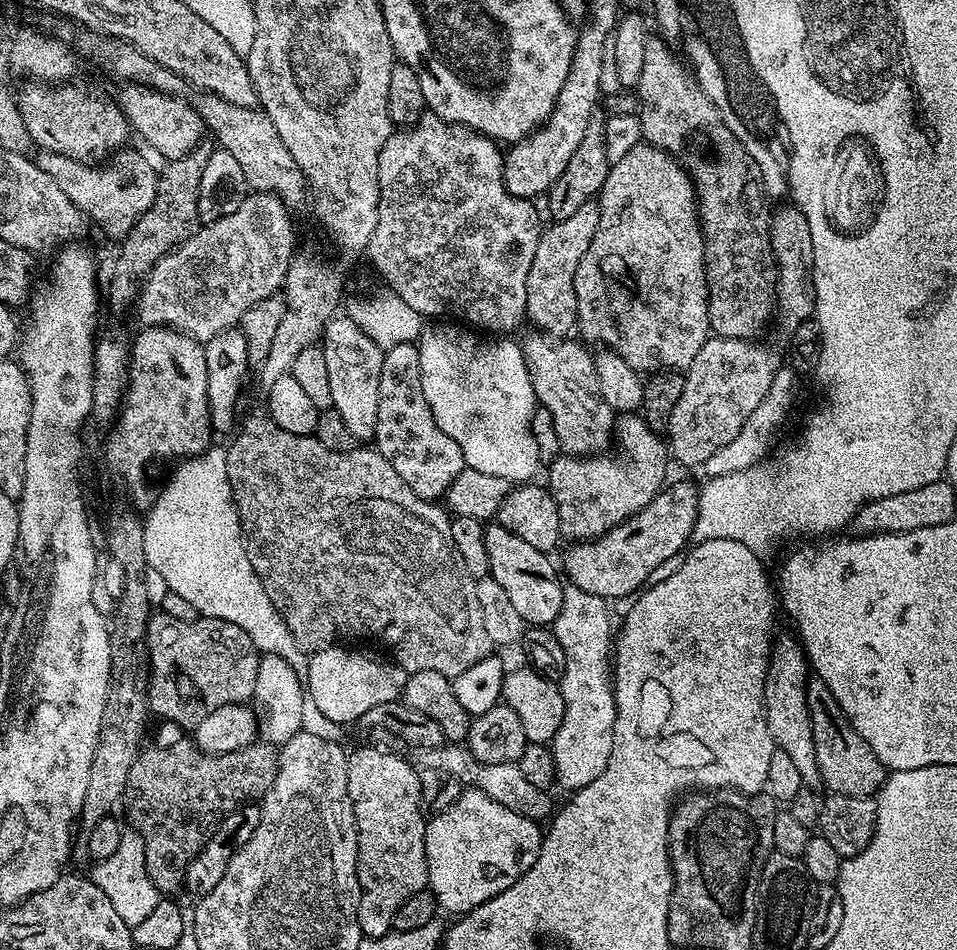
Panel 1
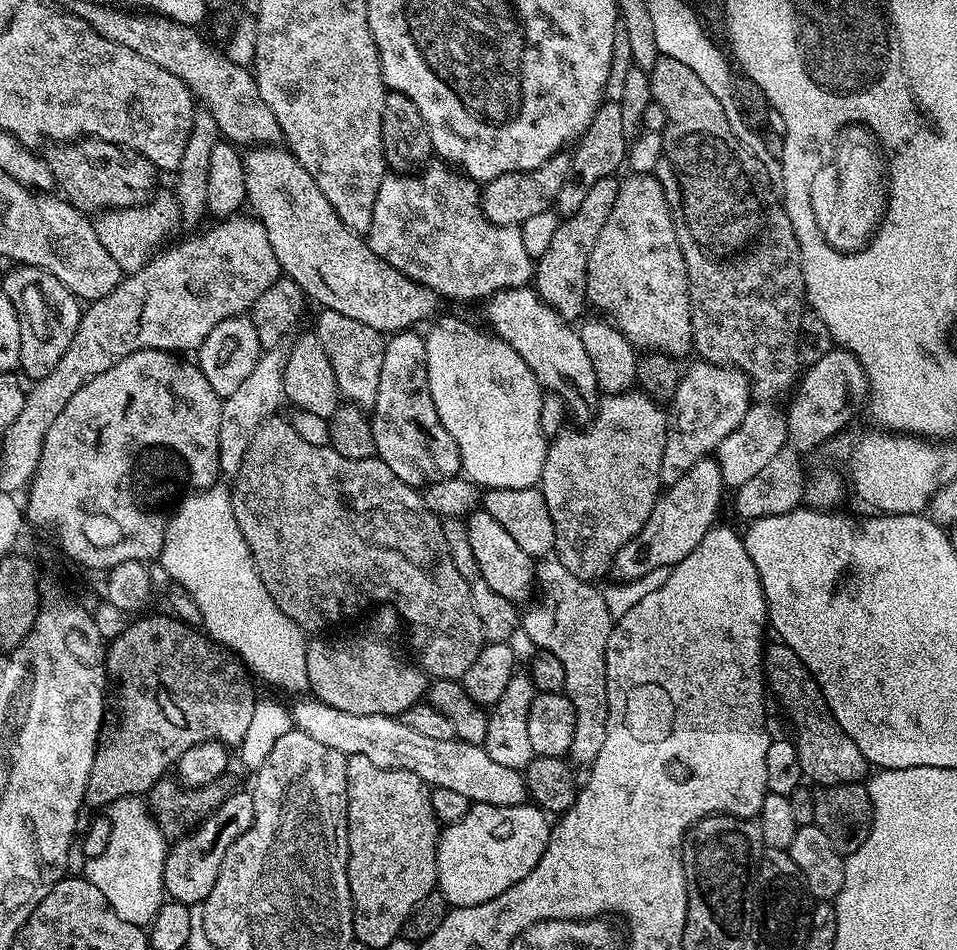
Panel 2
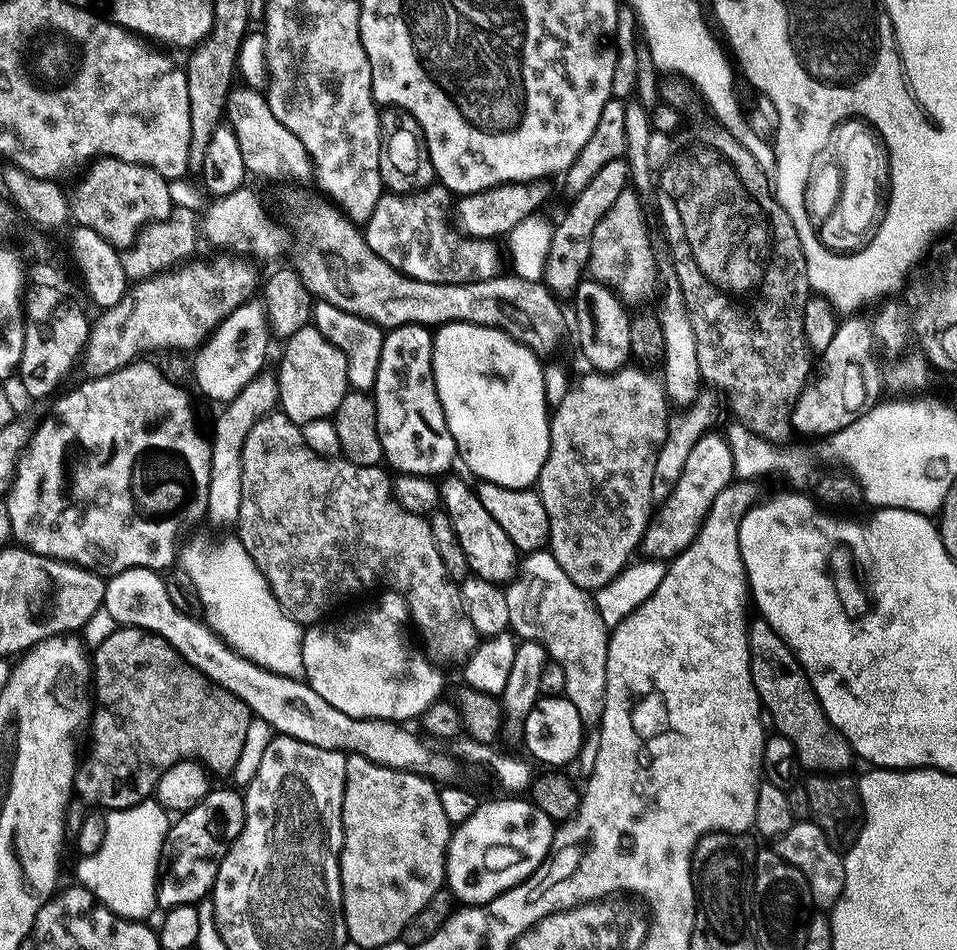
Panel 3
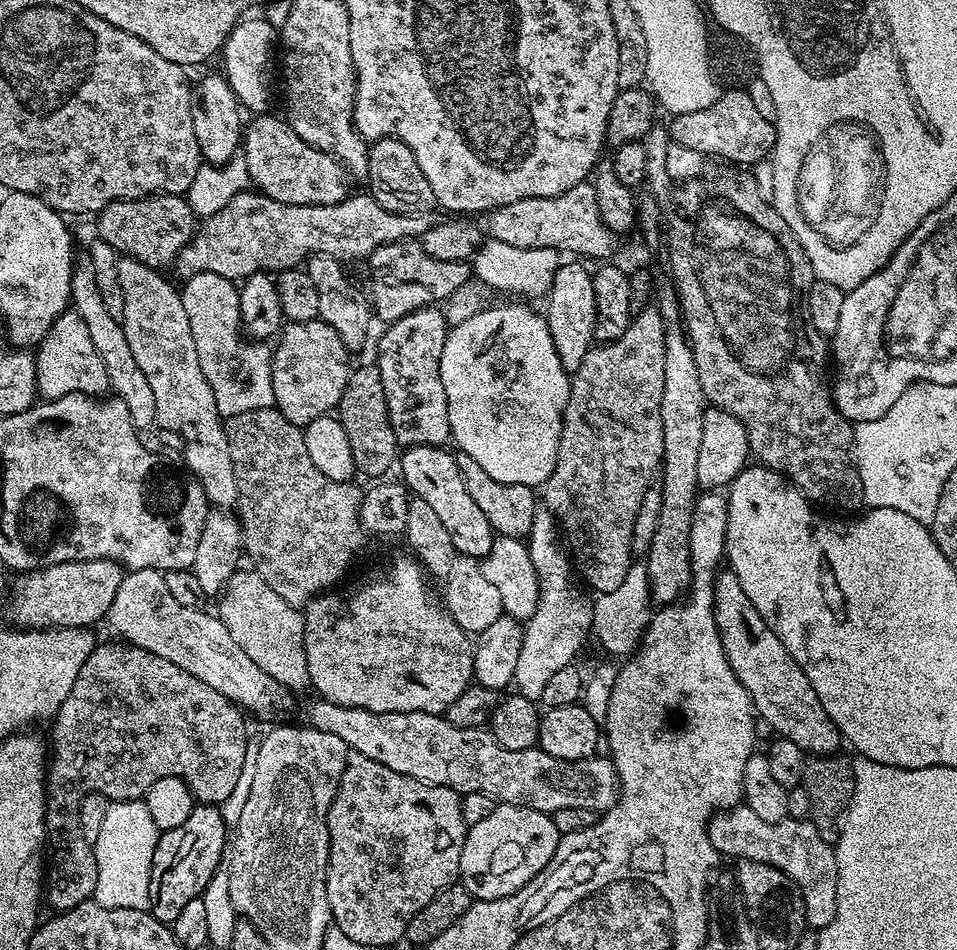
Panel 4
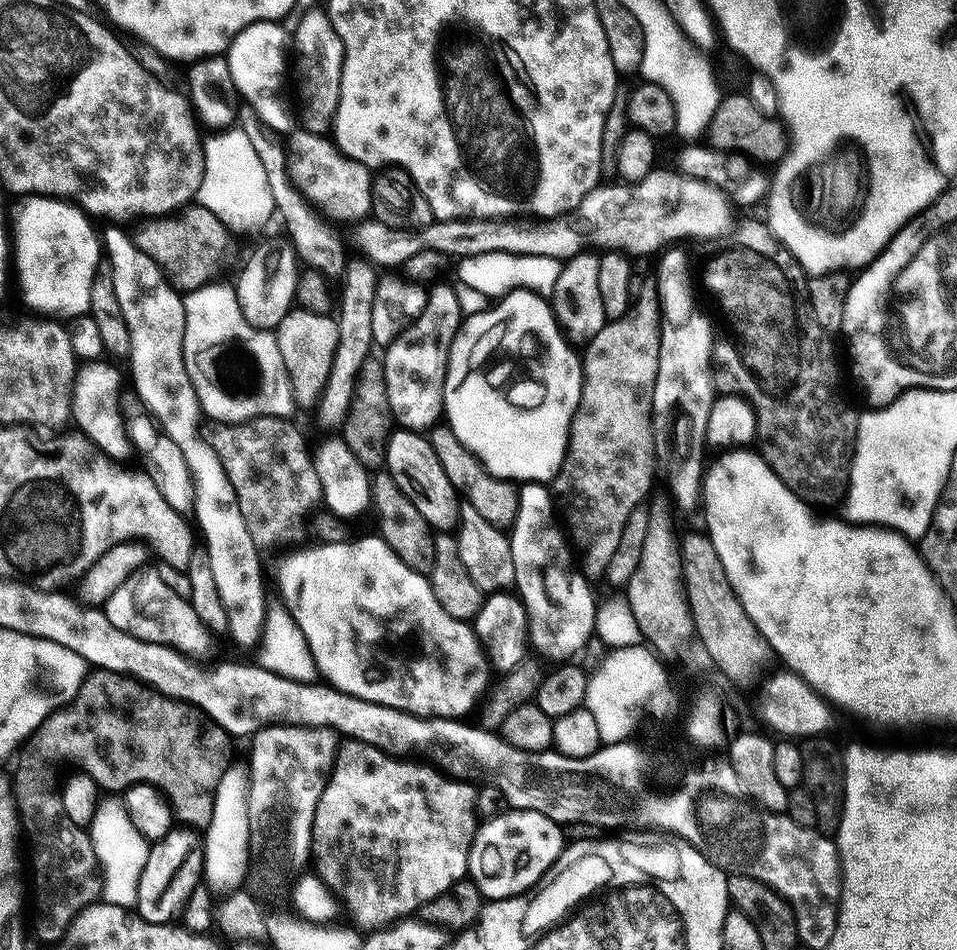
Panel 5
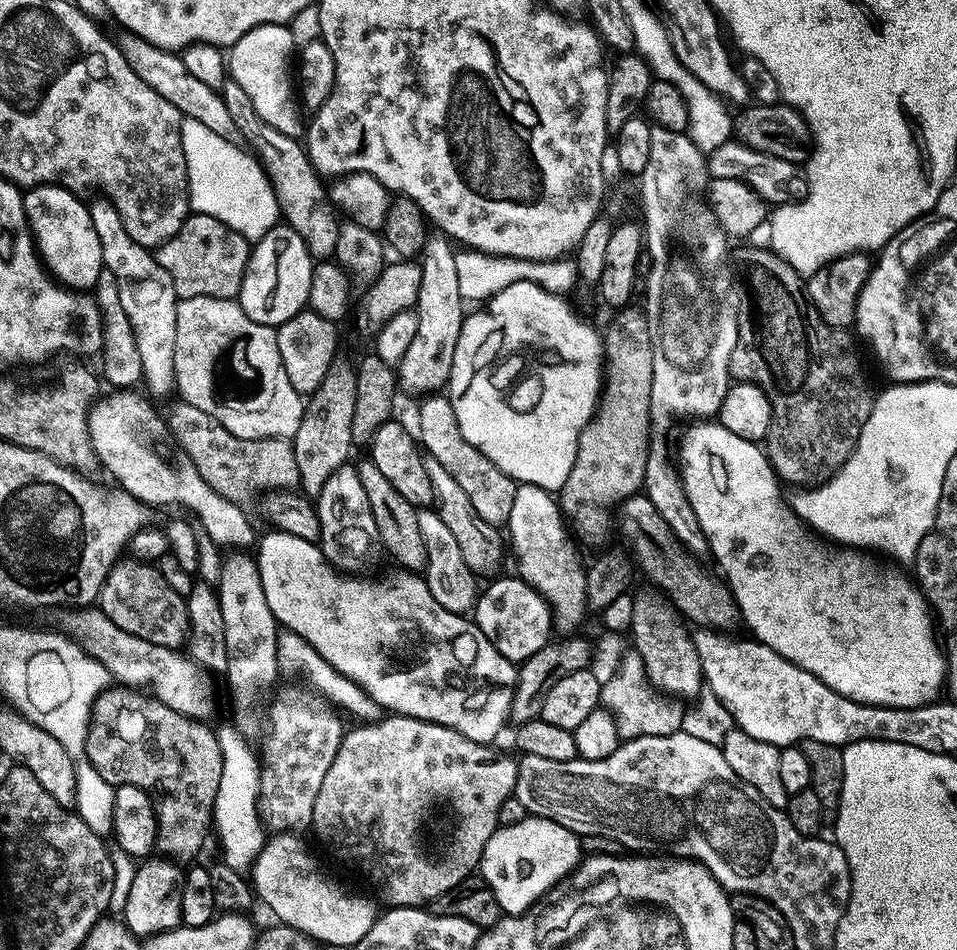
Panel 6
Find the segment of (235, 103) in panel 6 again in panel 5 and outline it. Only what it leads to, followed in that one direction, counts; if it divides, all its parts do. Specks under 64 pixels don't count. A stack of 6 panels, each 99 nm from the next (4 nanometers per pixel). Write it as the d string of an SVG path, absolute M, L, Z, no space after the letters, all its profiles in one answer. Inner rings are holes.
M247 106L239 109L238 126L250 138L250 143L254 145L254 150L258 150L258 158L262 158L262 166L266 166L266 182L270 182L270 194L276 203L275 215L280 216L284 223L287 239L297 254L301 265L313 268L322 273L327 278L340 278L344 275L344 270L348 266L349 253L344 253L344 244L340 241L340 236L335 232L333 225L325 217L321 216L311 204L305 200L304 196L292 185L288 179L288 160L285 147L280 144L275 135L270 134L269 129L261 124L259 118L254 114L254 110Z

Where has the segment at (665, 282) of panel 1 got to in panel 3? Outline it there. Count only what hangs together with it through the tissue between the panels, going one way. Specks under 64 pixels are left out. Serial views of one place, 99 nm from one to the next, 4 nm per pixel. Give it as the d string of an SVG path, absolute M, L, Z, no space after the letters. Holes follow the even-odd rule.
M631 187L618 194L614 206L602 214L598 226L592 231L591 279L607 285L621 300L644 300L658 288L656 279L657 259L648 238L648 224L644 221L644 204L639 192Z

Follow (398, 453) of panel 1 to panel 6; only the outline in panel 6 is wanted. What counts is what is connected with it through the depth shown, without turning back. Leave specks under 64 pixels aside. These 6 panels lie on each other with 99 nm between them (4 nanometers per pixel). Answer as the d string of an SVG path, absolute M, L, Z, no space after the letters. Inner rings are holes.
M429 239L422 256L422 282L416 295L414 338L398 365L398 388L417 398L439 393L447 385L454 362L454 346L464 325L466 301L458 290L458 270L454 267L456 252L447 239Z

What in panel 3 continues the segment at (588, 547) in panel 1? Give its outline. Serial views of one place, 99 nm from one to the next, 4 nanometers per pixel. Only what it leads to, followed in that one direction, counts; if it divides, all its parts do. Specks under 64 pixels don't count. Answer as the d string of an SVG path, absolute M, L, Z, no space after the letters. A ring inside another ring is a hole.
M711 430L705 431L698 442L694 442L690 454L686 454L686 466L682 466L682 474L678 474L676 483L672 485L670 498L662 501L654 519L644 531L643 555L665 562L680 556L682 550L686 550L686 546L694 542L714 498L718 498L719 492L726 490L726 486L732 483L735 476L734 454L728 444L727 435L720 433L719 436Z

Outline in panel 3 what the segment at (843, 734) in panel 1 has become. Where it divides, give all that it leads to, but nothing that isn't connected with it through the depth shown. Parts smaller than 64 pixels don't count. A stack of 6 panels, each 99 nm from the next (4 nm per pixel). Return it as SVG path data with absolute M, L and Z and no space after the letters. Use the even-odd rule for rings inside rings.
M763 618L753 619L749 623L748 649L750 674L760 695L763 711L770 724L772 719L772 724L776 727L773 729L779 735L790 738L800 759L801 769L812 774L847 773L852 760L854 761L851 746L830 722L830 718L826 718L826 710L822 710L822 702L818 702L818 694L814 694L814 686L808 681L808 675L804 673L804 667L800 665L798 658Z

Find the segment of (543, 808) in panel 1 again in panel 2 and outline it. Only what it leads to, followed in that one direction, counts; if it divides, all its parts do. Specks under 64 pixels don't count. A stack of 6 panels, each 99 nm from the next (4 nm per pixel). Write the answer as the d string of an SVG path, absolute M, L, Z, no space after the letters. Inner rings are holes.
M308 698L297 699L300 701L290 708L295 731L310 734L310 738L322 742L322 746L330 746L330 750L338 750L346 757L362 754L362 758L370 758L374 766L410 770L410 774L418 774L418 778L425 780L432 788L449 788L463 794L472 804L501 808L529 803L527 782L523 775L511 764L494 762L494 758L490 758L481 745L457 739L438 742L434 738L422 738L418 730L410 730L410 726L395 716L359 716L315 698L304 699Z

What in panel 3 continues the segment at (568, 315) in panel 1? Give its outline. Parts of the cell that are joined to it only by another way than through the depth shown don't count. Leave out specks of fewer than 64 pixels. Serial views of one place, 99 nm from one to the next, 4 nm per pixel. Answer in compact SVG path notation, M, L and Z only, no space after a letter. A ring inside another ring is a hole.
M621 158L609 162L607 166L602 166L602 170L598 170L598 174L594 174L594 179L586 186L586 190L575 193L573 200L576 201L569 208L568 214L561 220L560 225L557 223L552 230L550 254L544 267L543 283L547 284L553 293L575 293L592 259L594 226L598 226L602 214L606 214L606 210L610 210L610 206L614 206L618 194L622 194L622 190L630 187L631 178L627 159Z

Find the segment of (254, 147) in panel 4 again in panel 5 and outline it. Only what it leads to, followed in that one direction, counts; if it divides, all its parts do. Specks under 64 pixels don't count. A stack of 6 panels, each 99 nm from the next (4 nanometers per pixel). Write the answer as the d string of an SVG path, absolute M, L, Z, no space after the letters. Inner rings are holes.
M303 130L287 133L286 157L288 179L292 181L293 187L329 221L358 222L373 211L373 173L362 162L354 162L354 158L341 154L339 148L327 135Z

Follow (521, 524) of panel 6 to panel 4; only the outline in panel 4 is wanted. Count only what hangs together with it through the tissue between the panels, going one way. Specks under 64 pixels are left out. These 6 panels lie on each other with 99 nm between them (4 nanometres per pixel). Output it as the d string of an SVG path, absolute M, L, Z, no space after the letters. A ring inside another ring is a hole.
M537 507L534 514L534 526L526 538L526 543L530 562L534 562L534 570L540 579L540 601L536 607L536 613L524 624L522 651L518 654L518 670L514 670L514 688L519 695L526 697L527 700L539 701L548 679L557 670L562 670L562 666L573 663L577 659L575 656L579 654L580 647L584 644L584 639L589 639L592 630L593 601L587 600L576 589L577 581L573 576L574 568L570 563L569 553L562 547L562 540L558 535L558 525L547 508Z

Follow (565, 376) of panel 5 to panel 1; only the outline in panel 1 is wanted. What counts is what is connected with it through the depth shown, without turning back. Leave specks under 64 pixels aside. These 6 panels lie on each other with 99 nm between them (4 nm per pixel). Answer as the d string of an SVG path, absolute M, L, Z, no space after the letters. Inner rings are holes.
M432 322L429 324L432 324L429 328L428 325L421 327L418 347L420 349L420 365L422 366L422 394L426 394L426 402L430 402L434 422L438 422L438 426L442 426L442 430L446 434L450 434L450 438L454 438L454 442L458 442L467 467L478 470L482 474L494 474L494 478L506 478L510 482L531 481L535 477L532 475L539 468L541 471L542 463L539 456L538 442L535 441L531 428L531 416L538 407L538 401L534 394L534 386L530 382L530 374L526 370L523 347L517 341L515 344L512 338L489 338L479 331L469 330L456 322Z

